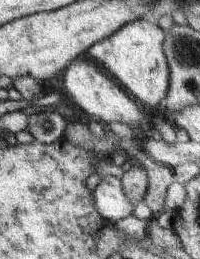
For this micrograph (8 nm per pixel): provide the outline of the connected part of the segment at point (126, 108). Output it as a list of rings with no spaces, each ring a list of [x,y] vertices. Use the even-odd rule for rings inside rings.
[[[82,57],[74,60],[67,68],[63,78],[65,91],[82,111],[86,111],[93,118],[100,119],[102,124],[120,121],[134,130],[144,130],[150,127],[150,115],[143,112],[136,105],[136,101],[132,101],[132,97],[128,97],[124,90],[120,89],[118,83],[114,83],[110,77],[106,77],[98,65],[94,65]]]

